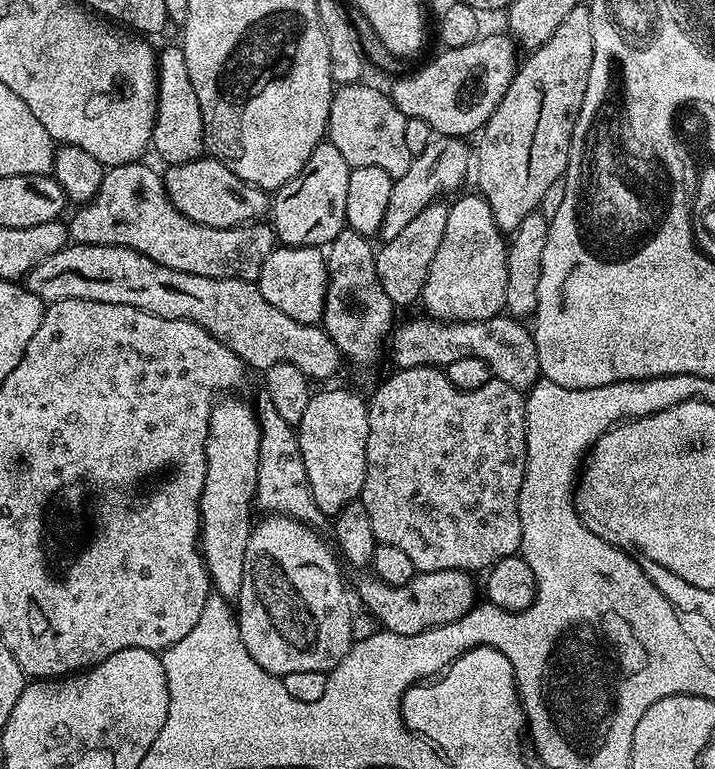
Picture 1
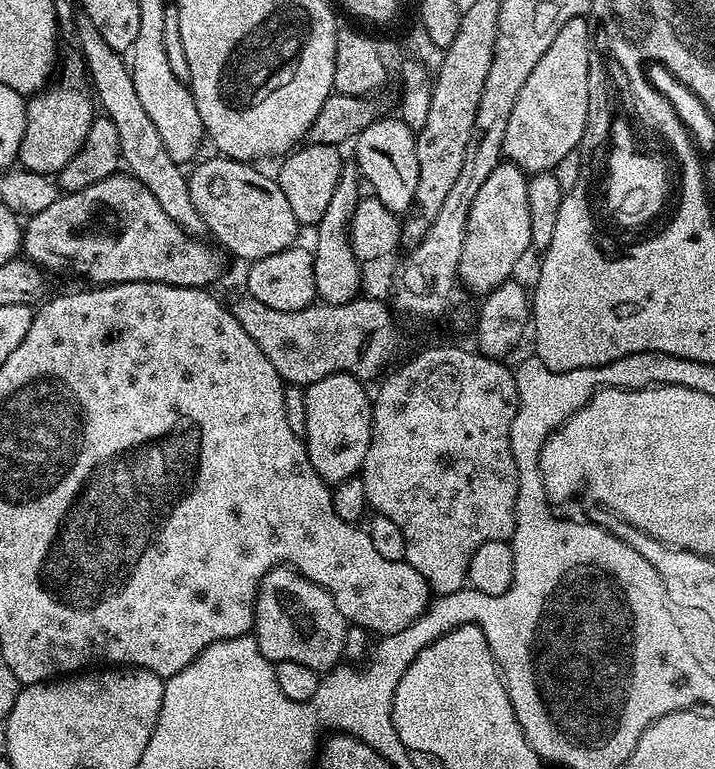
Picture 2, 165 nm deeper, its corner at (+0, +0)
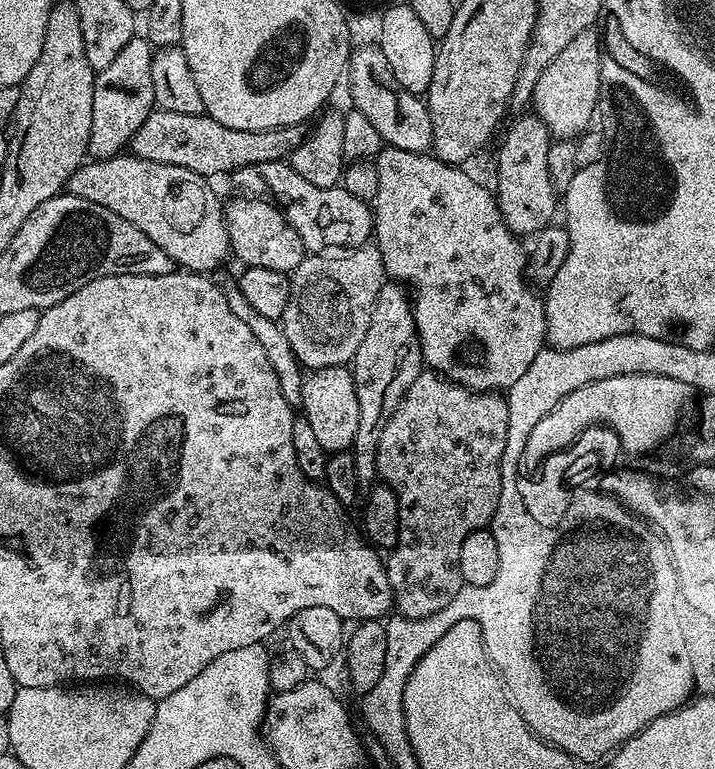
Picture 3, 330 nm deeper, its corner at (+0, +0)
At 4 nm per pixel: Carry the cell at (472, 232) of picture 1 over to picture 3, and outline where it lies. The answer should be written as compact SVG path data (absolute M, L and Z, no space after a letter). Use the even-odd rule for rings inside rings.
M520 114L512 124L512 129L504 136L504 141L500 144L500 153L496 156L496 188L494 195L496 204L500 208L500 214L506 226L514 234L535 234L542 231L553 223L555 214L558 212L558 193L556 187L550 182L550 170L546 166L546 154L550 154L550 146L553 142L553 135L548 131L546 125L540 121L535 114Z

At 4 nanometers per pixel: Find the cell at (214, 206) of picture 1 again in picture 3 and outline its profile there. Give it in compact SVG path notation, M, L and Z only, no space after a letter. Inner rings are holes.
M240 198L224 204L224 221L232 243L231 255L241 260L241 265L250 268L265 268L291 274L306 255L302 238L290 226L275 203L264 198Z

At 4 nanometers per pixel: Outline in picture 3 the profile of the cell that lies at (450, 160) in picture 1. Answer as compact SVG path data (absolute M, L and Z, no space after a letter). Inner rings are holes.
M287 159L246 166L235 172L234 180L244 191L241 193L251 194L256 198L271 197L290 222L290 226L294 226L298 238L302 238L309 253L351 250L373 239L374 212L369 201L354 198L354 194L350 194L343 186L323 188L306 182L306 178L302 178L302 174L298 174L298 170L294 170Z

